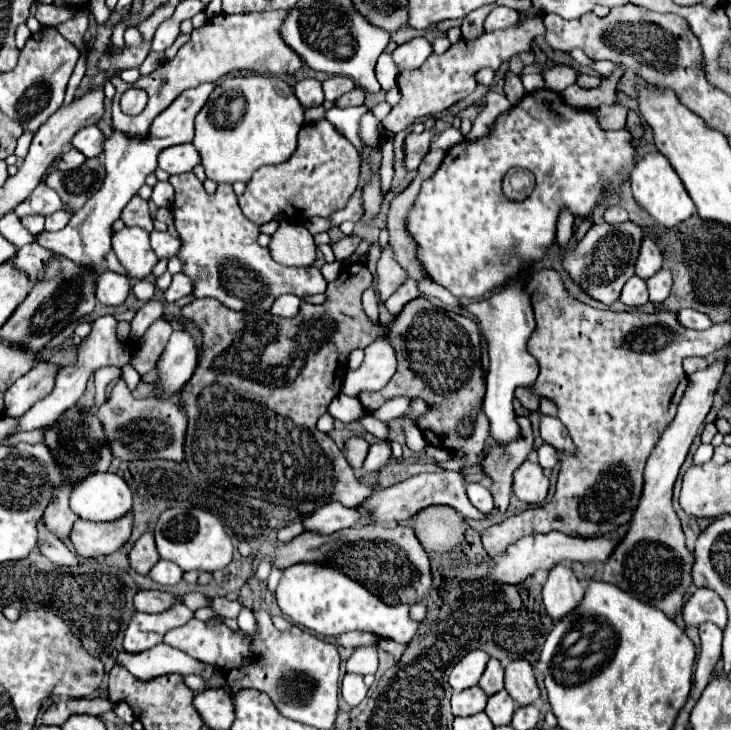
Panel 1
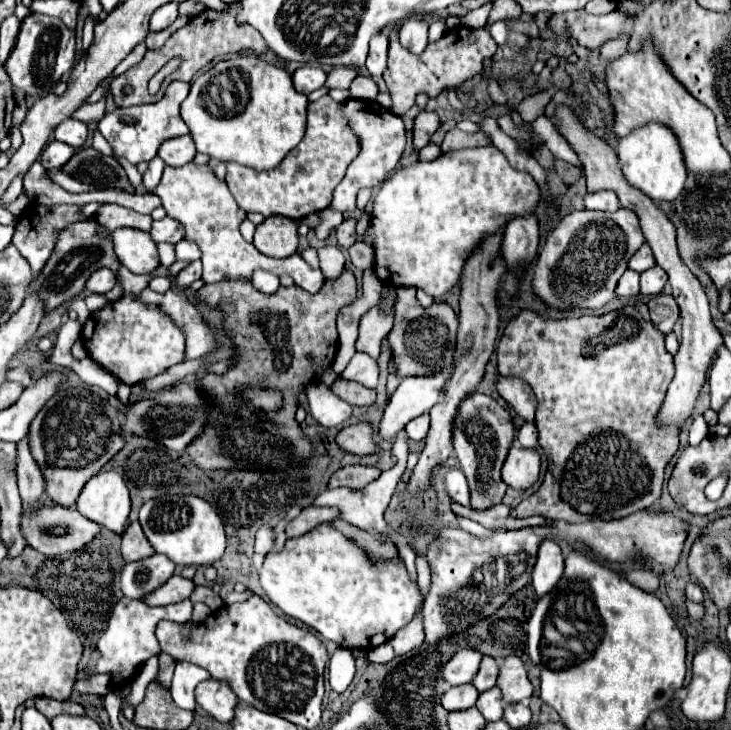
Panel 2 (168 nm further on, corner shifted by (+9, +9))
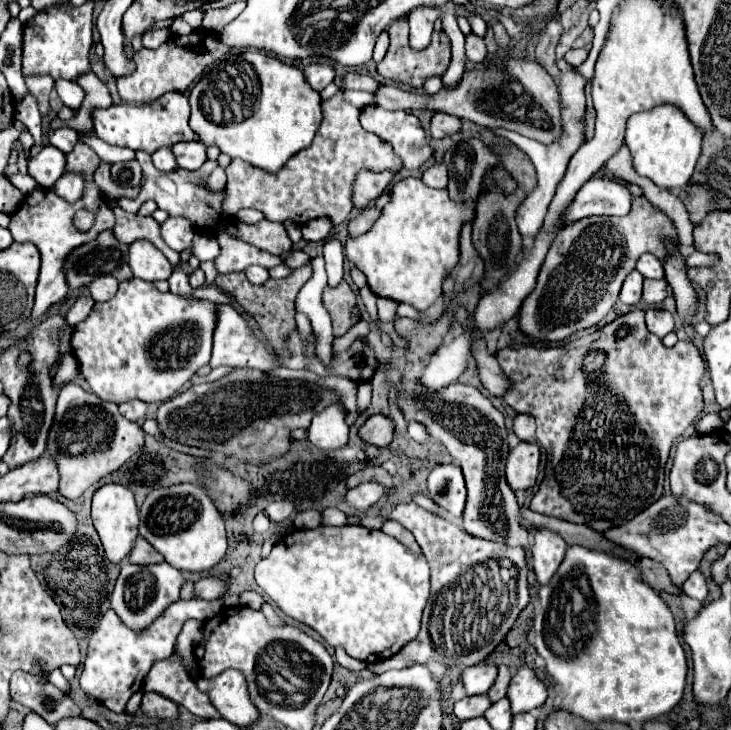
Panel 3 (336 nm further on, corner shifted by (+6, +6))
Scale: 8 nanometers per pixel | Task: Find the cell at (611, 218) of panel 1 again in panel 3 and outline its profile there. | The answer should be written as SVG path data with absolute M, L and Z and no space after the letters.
M593 176L575 194L571 208L563 214L563 226L595 214L625 216L631 210L631 200L633 196L627 190L627 184L615 182L609 176Z

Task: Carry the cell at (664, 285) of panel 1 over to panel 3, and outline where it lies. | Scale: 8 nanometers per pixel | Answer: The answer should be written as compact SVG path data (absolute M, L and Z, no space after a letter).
M645 280L643 284L643 302L655 306L667 296L667 280Z

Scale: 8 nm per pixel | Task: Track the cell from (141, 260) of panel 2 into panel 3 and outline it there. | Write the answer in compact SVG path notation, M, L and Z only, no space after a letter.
M137 240L135 244L129 246L129 266L133 274L141 280L147 282L157 282L157 280L169 280L173 266L169 260L147 240Z

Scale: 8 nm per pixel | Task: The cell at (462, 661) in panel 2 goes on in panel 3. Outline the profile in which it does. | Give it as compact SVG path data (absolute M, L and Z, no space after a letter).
M477 664L477 666L469 666L463 672L463 684L469 696L479 696L479 694L487 694L491 684L495 682L497 676L497 666L493 664Z

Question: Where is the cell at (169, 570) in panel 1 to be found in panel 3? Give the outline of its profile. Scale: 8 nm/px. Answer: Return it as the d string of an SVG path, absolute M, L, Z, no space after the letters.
M123 562L121 574L111 594L111 608L131 630L143 632L151 626L153 620L157 620L167 610L167 606L179 600L179 592L183 584L185 584L185 576L167 562L153 564L153 566L135 566Z

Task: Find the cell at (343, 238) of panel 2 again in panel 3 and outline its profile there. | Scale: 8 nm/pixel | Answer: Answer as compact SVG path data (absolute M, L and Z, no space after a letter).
M365 206L353 220L349 220L349 224L347 224L349 236L359 236L359 234L367 232L367 230L375 224L375 220L379 218L379 214L381 214L379 208L375 208L375 206Z

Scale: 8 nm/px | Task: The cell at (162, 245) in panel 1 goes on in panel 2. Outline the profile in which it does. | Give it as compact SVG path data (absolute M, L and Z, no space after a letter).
M164 217L164 219L152 223L150 237L154 243L172 243L174 245L184 237L184 227L176 219Z

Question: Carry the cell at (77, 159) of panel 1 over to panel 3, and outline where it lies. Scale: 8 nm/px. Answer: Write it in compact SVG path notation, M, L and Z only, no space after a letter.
M47 144L41 146L39 154L29 156L29 164L27 164L27 172L31 178L35 178L35 182L39 182L39 186L49 188L53 186L61 174L65 170L65 154L59 152L55 146Z

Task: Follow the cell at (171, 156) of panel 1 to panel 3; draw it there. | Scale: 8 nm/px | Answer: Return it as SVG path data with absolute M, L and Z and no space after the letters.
M179 142L173 146L173 154L179 168L193 172L195 168L201 168L207 160L207 146L203 142Z

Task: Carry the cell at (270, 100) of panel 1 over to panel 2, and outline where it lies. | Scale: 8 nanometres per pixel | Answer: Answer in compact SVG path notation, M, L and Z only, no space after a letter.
M234 57L234 71L238 71L242 75L244 81L244 93L242 97L236 99L240 111L236 115L228 115L226 111L222 111L214 99L210 97L210 79L220 75L224 69L224 63L214 67L214 73L208 75L200 75L190 89L190 95L184 99L180 113L184 123L190 129L190 135L196 143L198 153L204 153L212 159L218 159L222 163L228 161L236 161L240 165L252 167L252 169L272 169L276 167L290 149L294 149L302 137L304 137L304 129L306 129L306 107L308 107L308 99L306 95L320 89L326 81L326 71L320 67L300 67L294 71L294 75L290 77L284 69L254 59L254 57Z

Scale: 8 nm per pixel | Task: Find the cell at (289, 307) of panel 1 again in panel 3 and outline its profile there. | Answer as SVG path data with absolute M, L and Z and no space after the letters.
M251 266L251 268L245 268L245 274L249 278L251 284L263 284L267 278L269 278L269 272L261 266Z

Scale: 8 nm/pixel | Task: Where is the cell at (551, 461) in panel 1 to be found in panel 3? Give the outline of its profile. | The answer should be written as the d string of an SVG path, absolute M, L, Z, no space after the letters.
M517 414L513 420L513 432L523 442L535 442L535 420L527 414Z

